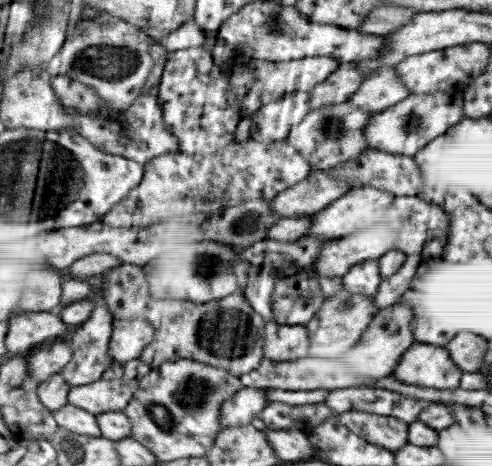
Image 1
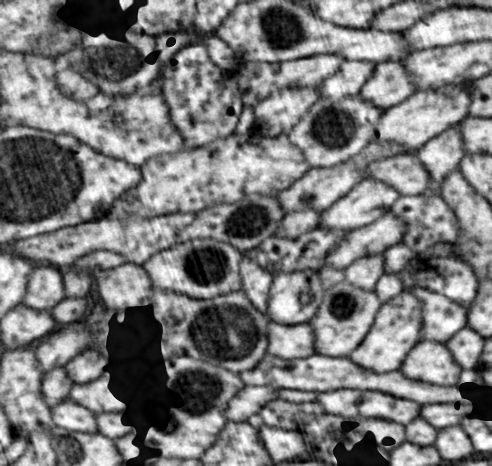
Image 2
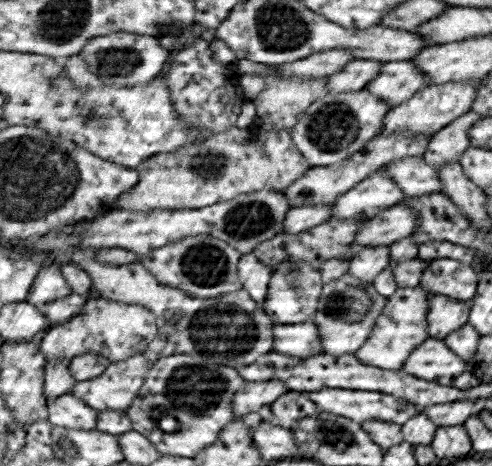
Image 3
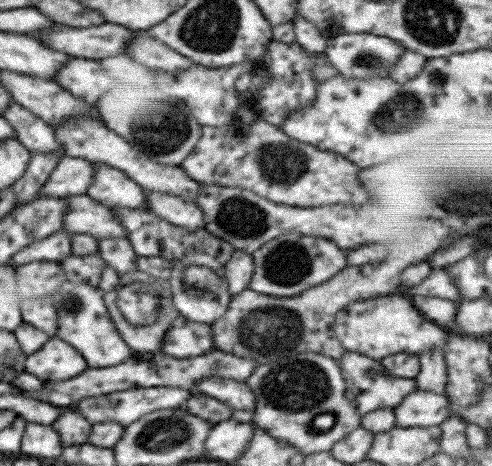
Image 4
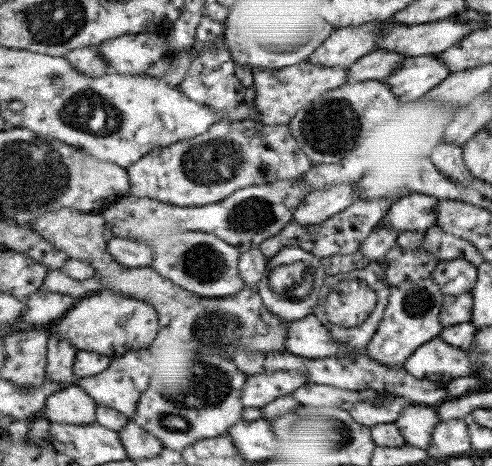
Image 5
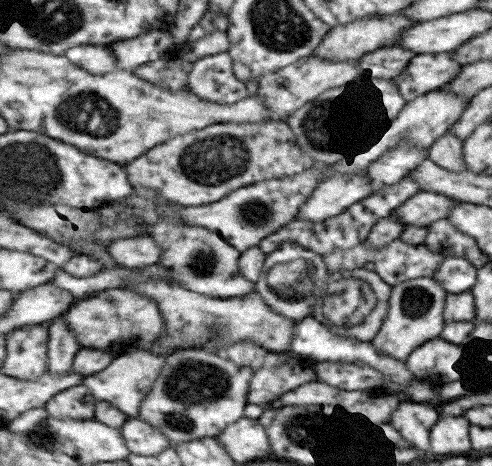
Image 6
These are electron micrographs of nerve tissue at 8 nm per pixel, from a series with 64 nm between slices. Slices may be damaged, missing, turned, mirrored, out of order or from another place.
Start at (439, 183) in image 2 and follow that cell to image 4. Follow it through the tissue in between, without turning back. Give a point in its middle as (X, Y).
(33, 134)

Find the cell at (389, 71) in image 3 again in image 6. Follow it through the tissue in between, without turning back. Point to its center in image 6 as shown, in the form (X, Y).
(428, 73)

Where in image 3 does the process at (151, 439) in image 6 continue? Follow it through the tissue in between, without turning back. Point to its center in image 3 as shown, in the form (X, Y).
(138, 450)

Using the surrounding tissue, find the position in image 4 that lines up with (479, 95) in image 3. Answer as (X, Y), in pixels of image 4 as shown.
(12, 95)

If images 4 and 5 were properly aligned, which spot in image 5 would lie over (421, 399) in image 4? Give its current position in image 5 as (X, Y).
(70, 399)

